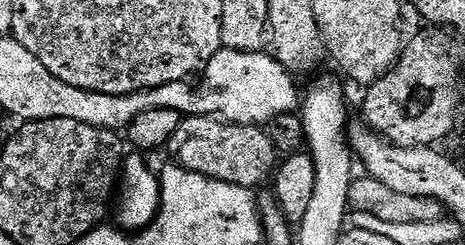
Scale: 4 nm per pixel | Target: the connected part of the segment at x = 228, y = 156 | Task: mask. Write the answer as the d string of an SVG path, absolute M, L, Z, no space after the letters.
M190 115L179 122L175 124L172 138L166 144L166 151L187 171L249 189L259 188L259 183L267 175L269 178L273 174L278 163L278 152L263 126L247 127L210 115Z

